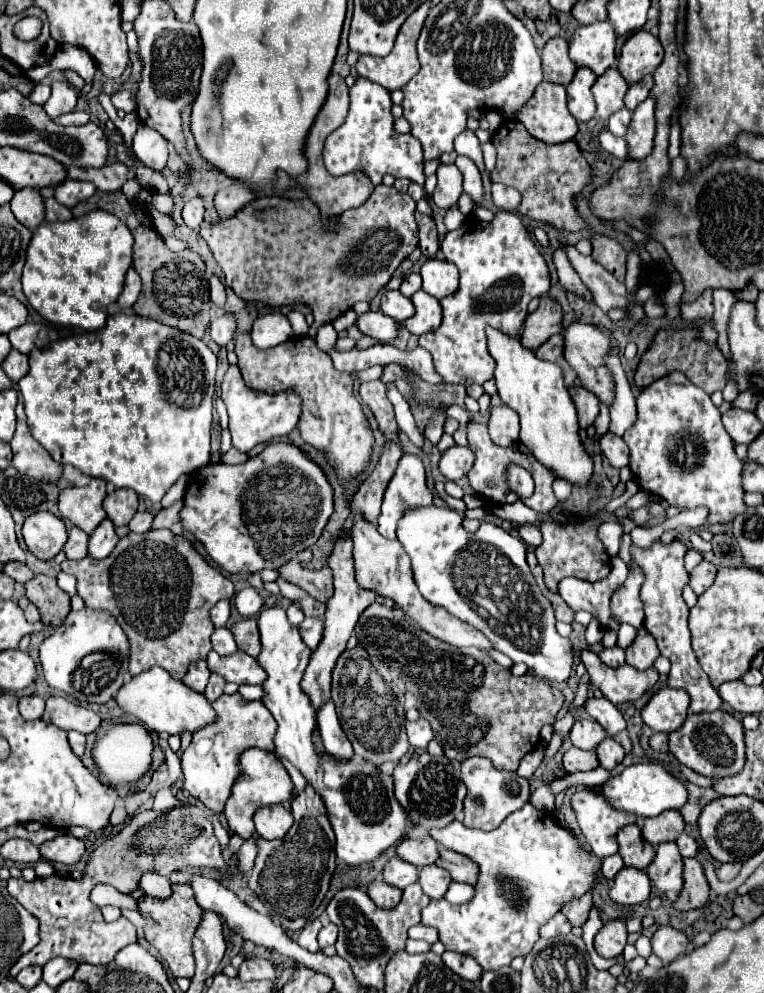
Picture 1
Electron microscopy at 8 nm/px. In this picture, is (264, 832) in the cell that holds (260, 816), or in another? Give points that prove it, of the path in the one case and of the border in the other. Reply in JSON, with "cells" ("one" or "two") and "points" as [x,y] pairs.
{"cells":"one","points":[[260,824]]}

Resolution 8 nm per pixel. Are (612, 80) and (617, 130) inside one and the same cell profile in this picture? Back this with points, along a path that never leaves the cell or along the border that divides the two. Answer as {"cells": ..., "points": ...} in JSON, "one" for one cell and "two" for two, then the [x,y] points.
{"cells":"two","points":[[606,122],[610,119],[610,116],[612,116],[612,114],[615,114],[616,112],[618,112],[618,110],[621,110],[624,107]]}

